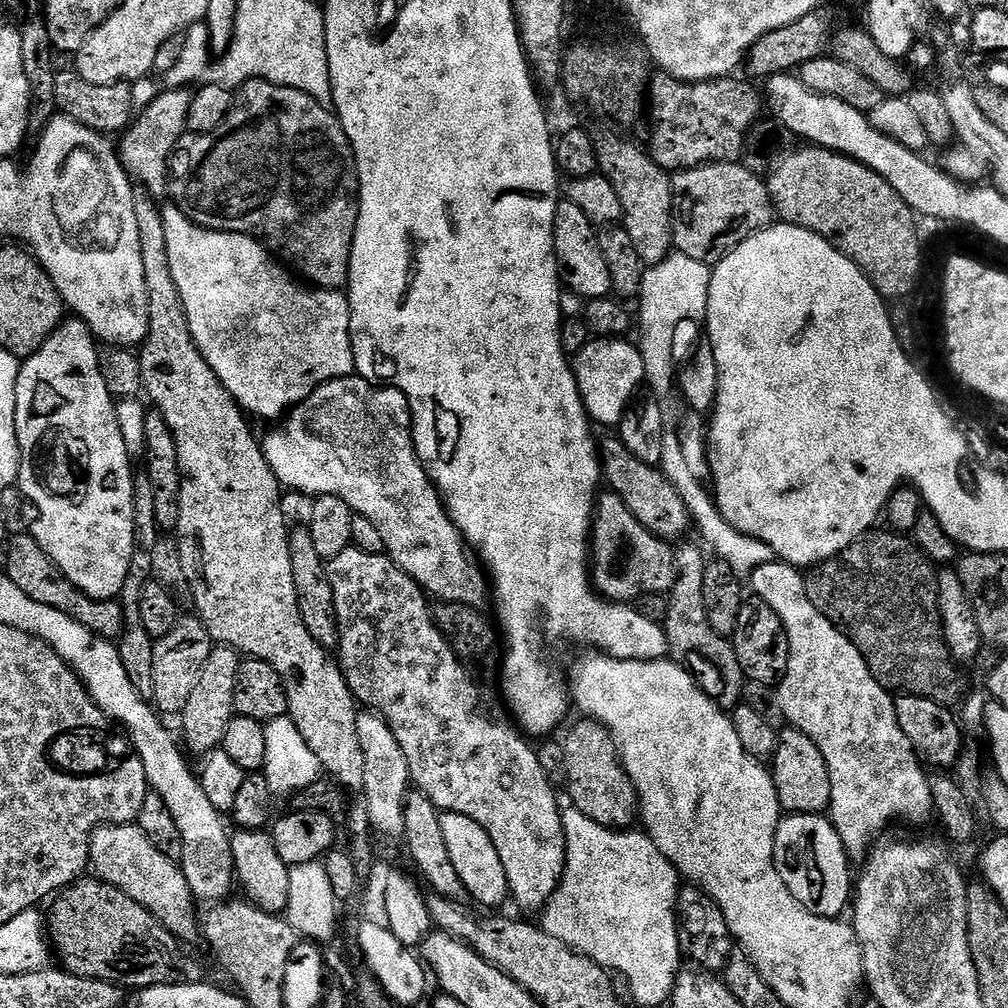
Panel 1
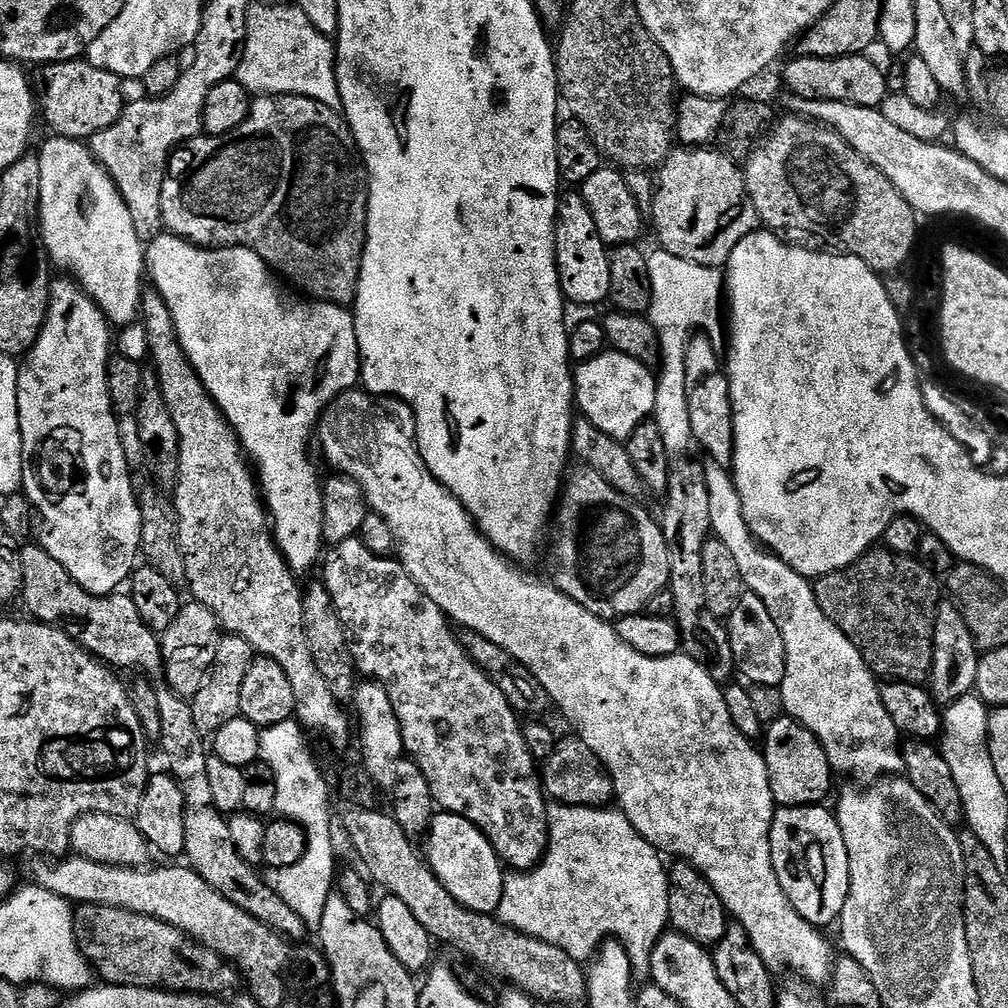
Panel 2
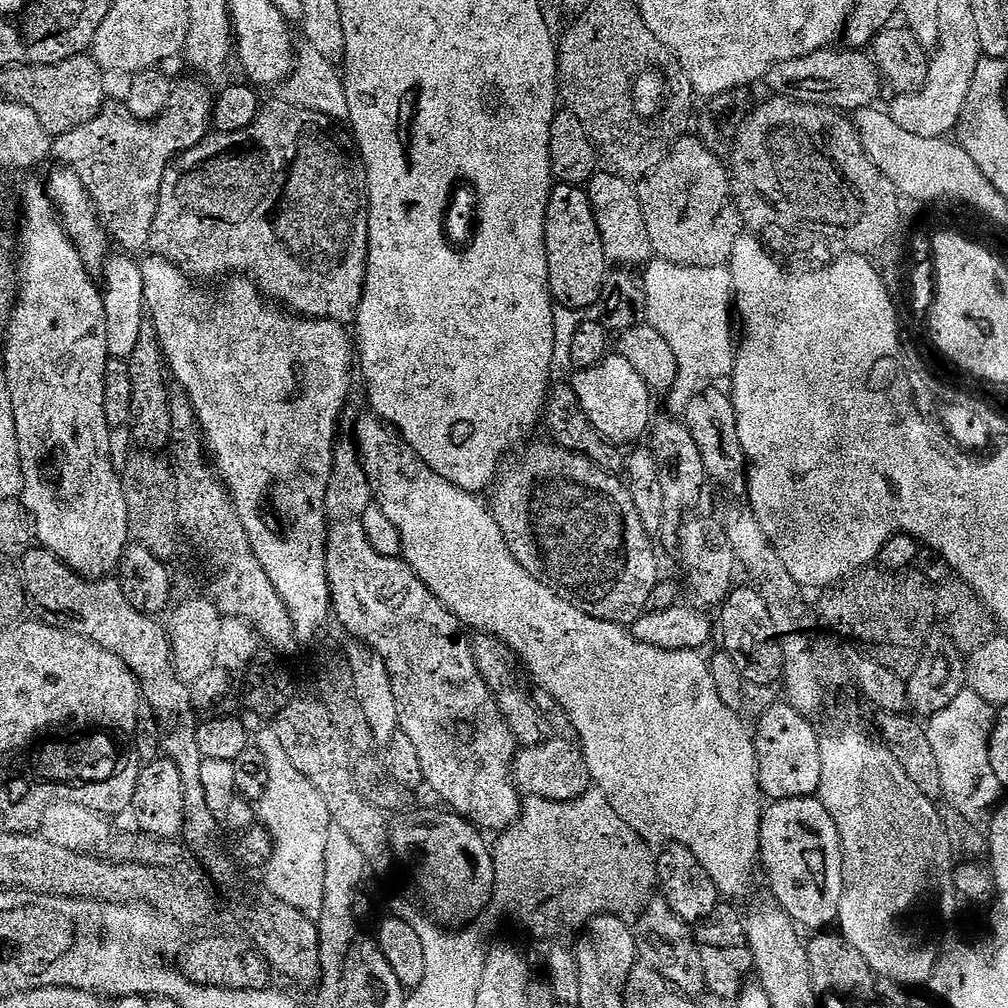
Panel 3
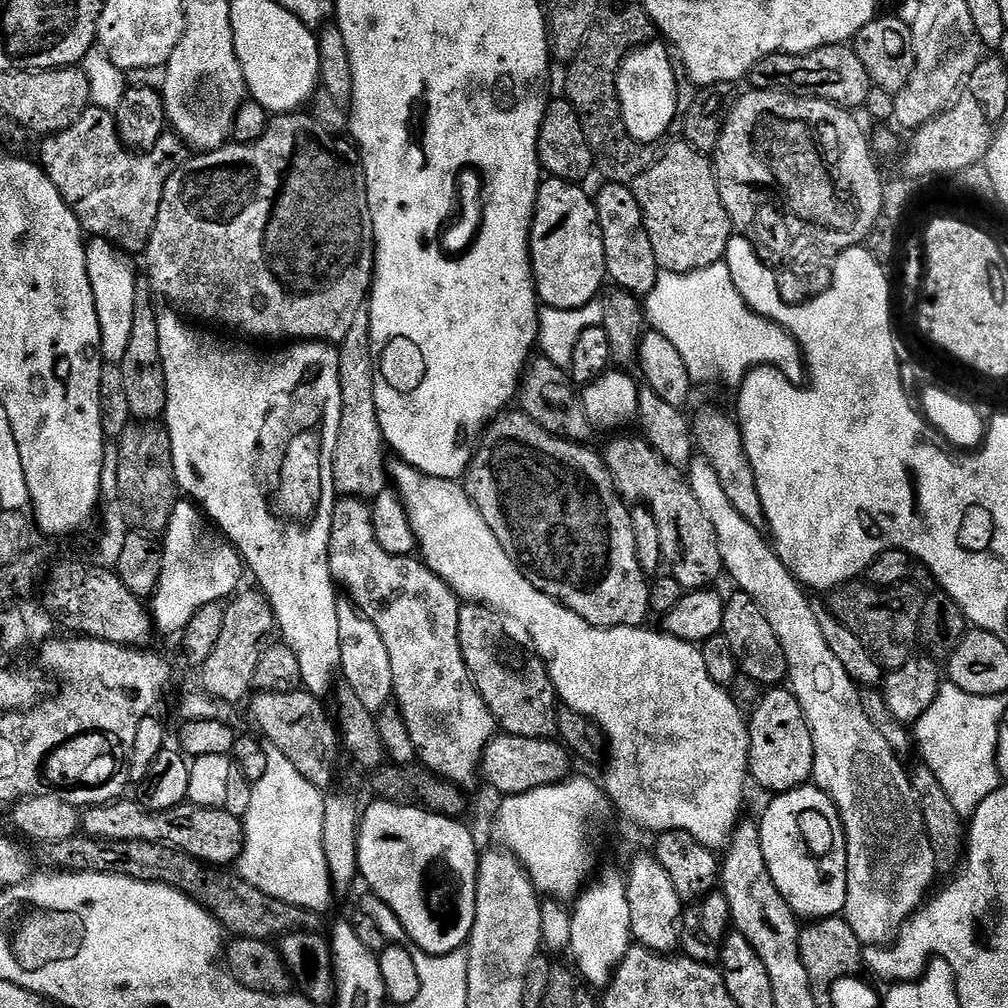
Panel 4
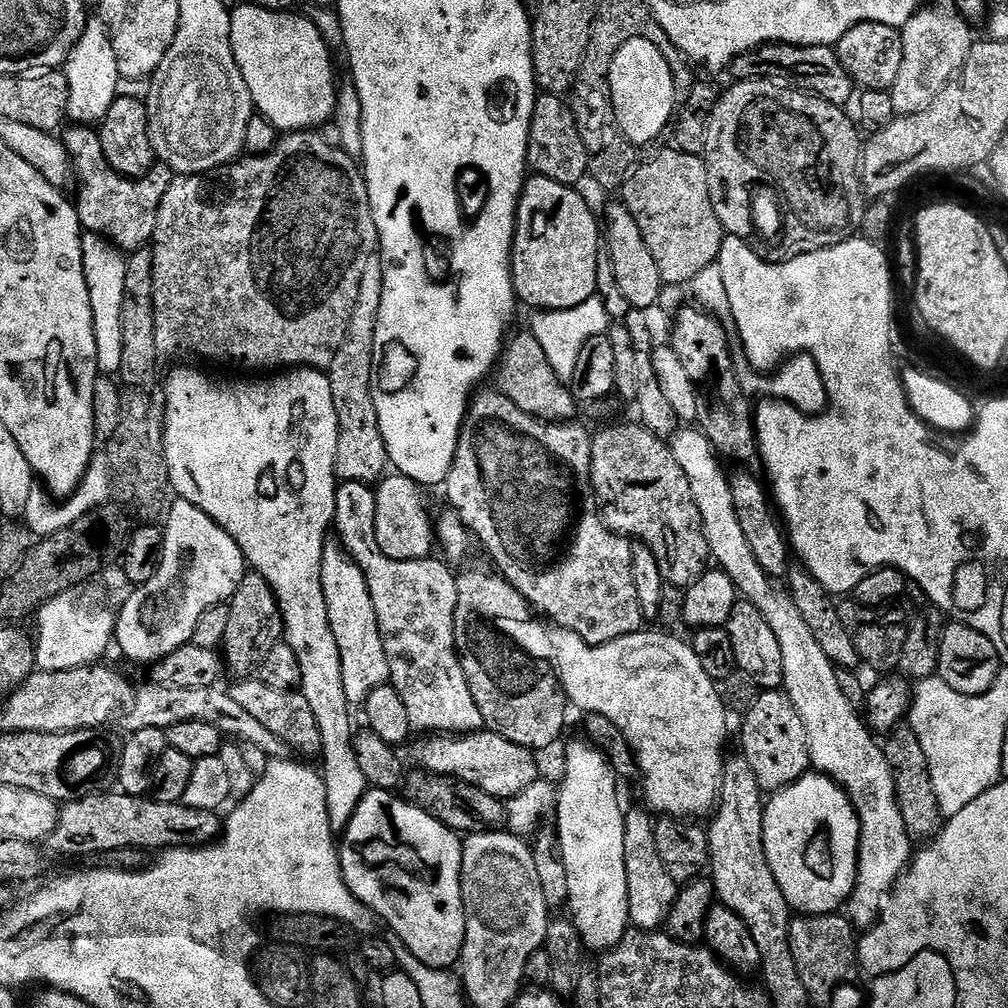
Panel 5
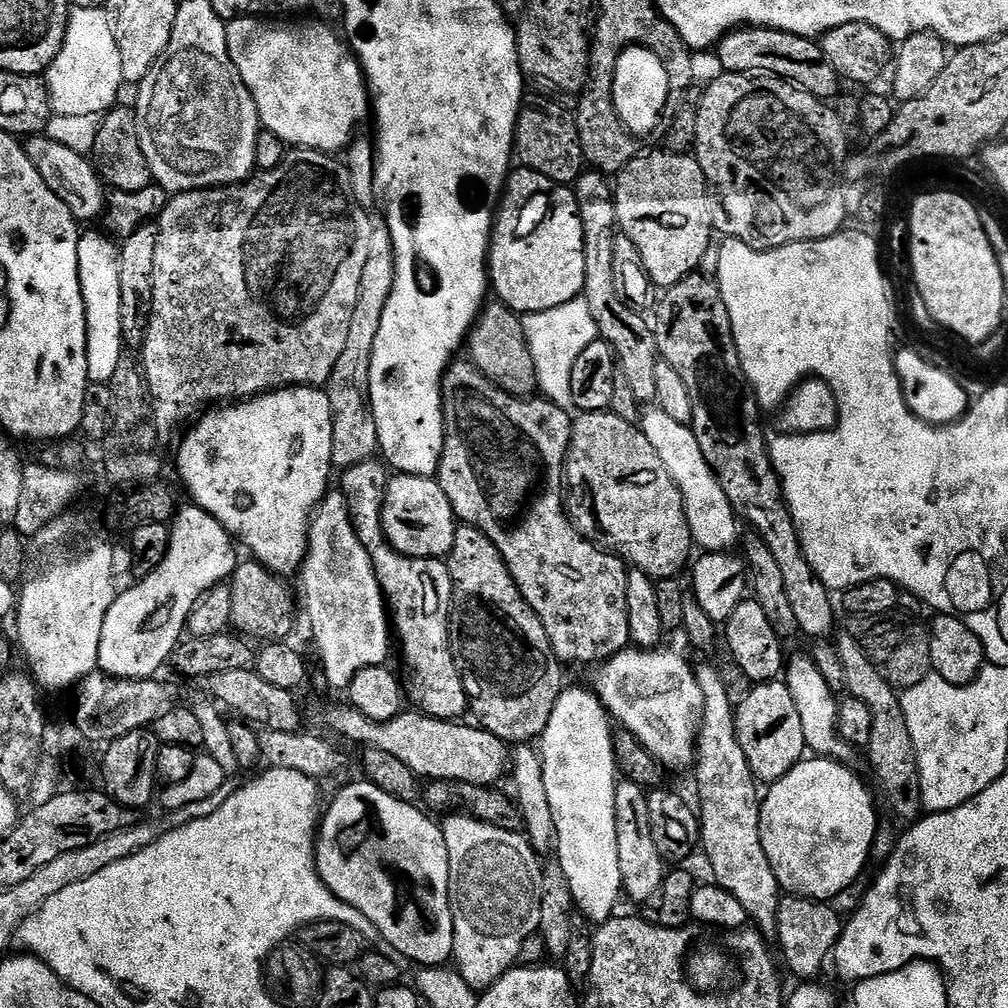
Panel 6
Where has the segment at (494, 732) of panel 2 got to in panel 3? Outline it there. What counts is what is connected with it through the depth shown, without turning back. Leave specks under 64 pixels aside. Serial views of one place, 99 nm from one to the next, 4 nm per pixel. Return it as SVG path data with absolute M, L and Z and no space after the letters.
M359 519L341 520L333 523L326 533L324 553L326 554L331 615L352 635L353 641L364 644L372 652L377 652L382 658L382 662L386 662L386 670L390 674L390 682L394 686L394 698L398 702L399 731L406 733L414 741L414 746L418 750L418 758L422 761L424 784L427 787L432 787L436 791L437 798L444 803L441 805L447 806L455 815L467 818L473 825L479 826L481 829L489 828L492 834L505 832L507 828L519 820L522 811L522 793L512 780L512 763L516 760L518 745L514 734L510 734L510 726L506 722L506 718L502 718L502 714L498 710L495 696L486 686L486 682L474 662L472 646L469 637L467 635L464 637L465 629L462 627L460 619L422 583L416 576L416 571L409 564L404 563L403 559L378 554L378 550L374 550L374 546L370 546L370 542L366 538L366 530L362 530Z

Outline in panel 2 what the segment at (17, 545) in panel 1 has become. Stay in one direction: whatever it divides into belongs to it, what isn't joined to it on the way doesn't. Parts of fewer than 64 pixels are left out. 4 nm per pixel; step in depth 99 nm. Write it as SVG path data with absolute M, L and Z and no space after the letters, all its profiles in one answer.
M28 542L21 547L20 561L24 583L22 601L28 607L29 617L42 624L63 626L64 633L71 640L79 642L92 656L113 670L137 668L140 674L161 671L161 637L142 622L131 595L95 596L82 590L82 586L70 578L68 571L36 542Z

